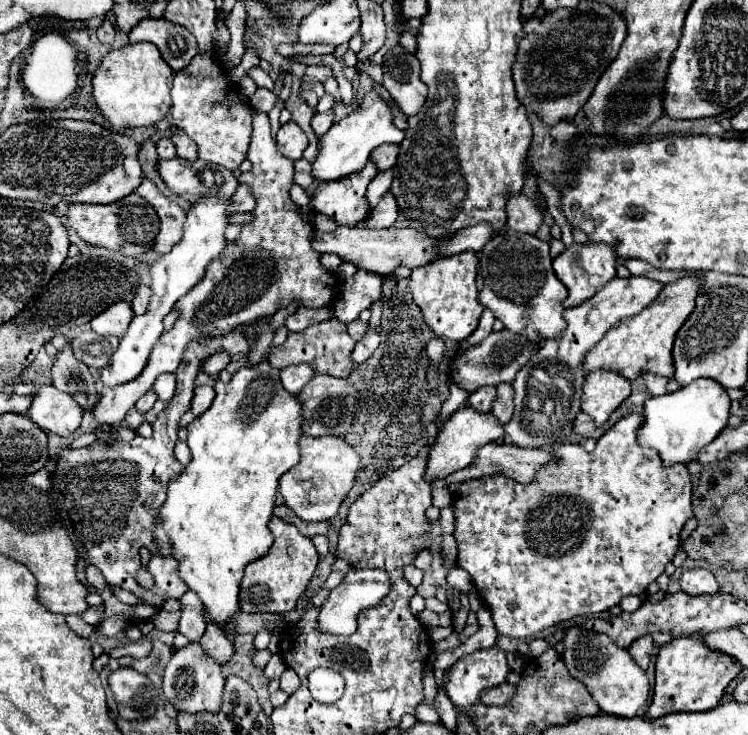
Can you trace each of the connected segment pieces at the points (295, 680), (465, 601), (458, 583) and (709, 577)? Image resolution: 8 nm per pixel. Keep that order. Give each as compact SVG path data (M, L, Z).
M285 670L283 674L281 674L281 690L285 692L285 694L293 694L299 686L301 686L301 680L299 680L299 676L293 672L293 670Z
M461 594L459 600L461 600L461 608L459 608L459 612L455 614L453 624L453 631L458 634L461 633L465 627L467 614L469 614L469 598L467 598L467 594Z
M455 566L454 569L448 573L447 582L454 589L462 591L462 593L469 593L474 588L469 573L459 566Z
M693 568L693 570L685 570L679 578L681 590L697 596L697 594L713 594L719 590L717 580L713 578L713 574L705 568Z

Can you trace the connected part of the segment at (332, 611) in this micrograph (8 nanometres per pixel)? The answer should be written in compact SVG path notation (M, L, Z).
M351 568L343 578L343 582L335 590L331 590L329 598L323 602L319 612L319 628L329 634L345 634L345 636L353 634L357 630L357 614L365 608L377 606L389 594L389 588L391 588L391 578L385 570Z

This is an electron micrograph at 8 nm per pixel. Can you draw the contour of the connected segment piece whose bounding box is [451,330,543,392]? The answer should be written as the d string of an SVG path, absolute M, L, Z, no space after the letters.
M501 330L501 332L491 332L481 344L467 348L463 354L455 356L453 364L451 364L451 374L457 378L455 382L465 388L467 392L477 390L479 386L497 386L501 382L513 382L515 374L529 362L529 358L541 348L541 340L539 342L529 342L525 336L521 334L513 334L509 330Z

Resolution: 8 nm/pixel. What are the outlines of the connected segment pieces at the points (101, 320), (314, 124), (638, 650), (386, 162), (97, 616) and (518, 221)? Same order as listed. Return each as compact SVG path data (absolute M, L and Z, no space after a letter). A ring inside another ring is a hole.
M117 302L111 304L105 312L101 312L99 316L95 316L91 320L91 328L97 334L113 334L113 336L123 336L125 330L129 328L131 320L133 320L133 310L127 302Z
M329 110L329 112L325 112L325 114L315 114L315 116L313 116L313 120L311 120L311 128L313 128L313 132L315 132L317 138L321 138L321 136L331 128L333 118L335 118L333 110Z
M643 636L641 640L637 640L637 642L633 642L633 644L629 646L629 654L633 656L633 660L635 660L643 670L647 670L649 662L651 662L653 646L655 646L655 642L653 642L651 636Z
M381 144L379 148L375 148L371 152L371 160L377 164L377 170L389 170L395 164L395 158L399 154L399 146L397 144Z
M89 606L87 612L81 616L87 624L91 626L97 626L101 620L103 620L103 606Z
M519 192L517 196L509 196L505 210L507 210L507 226L515 232L535 234L543 222L543 214L537 208L537 204L523 192Z

